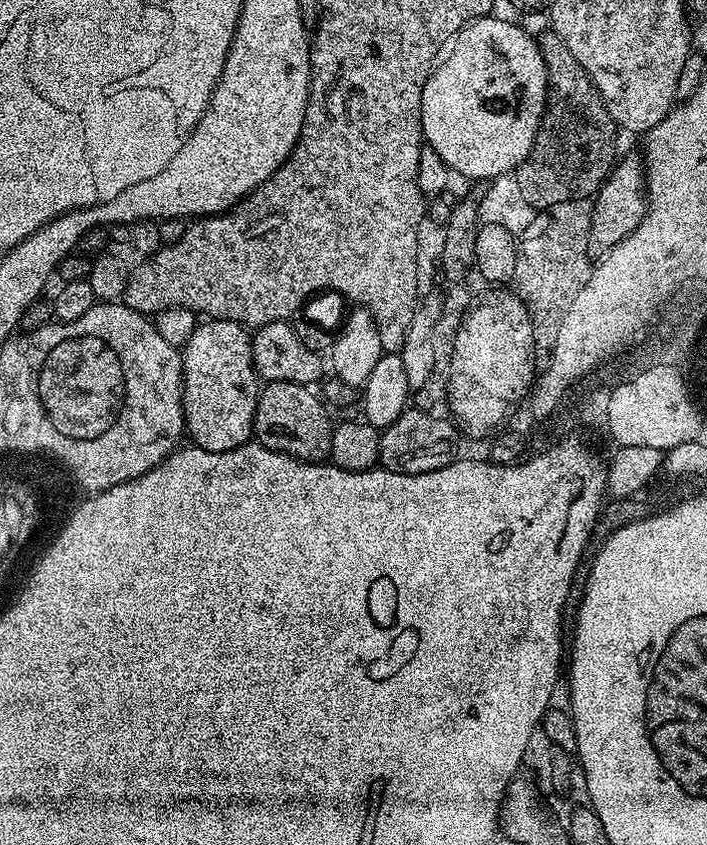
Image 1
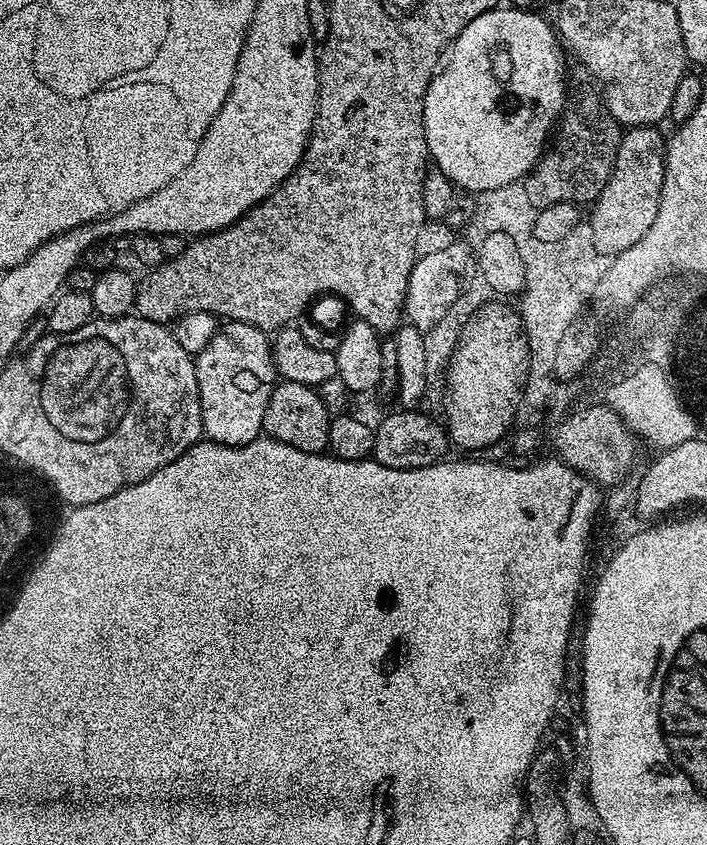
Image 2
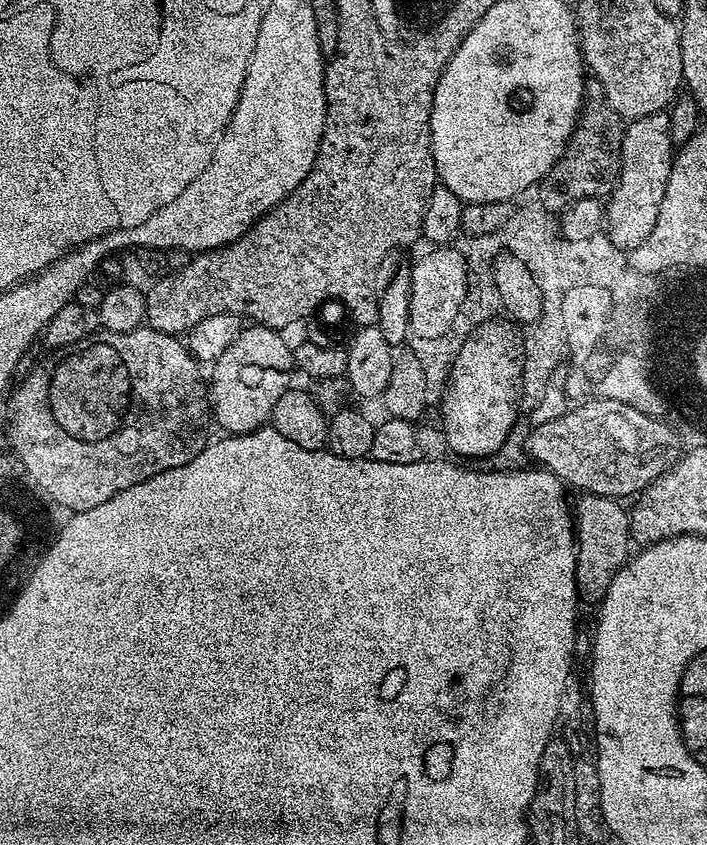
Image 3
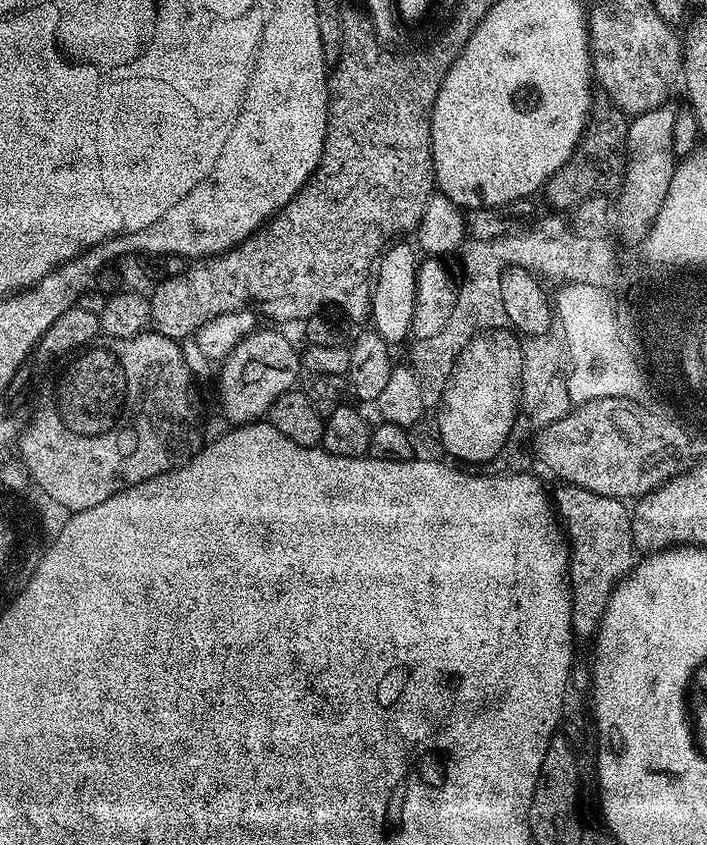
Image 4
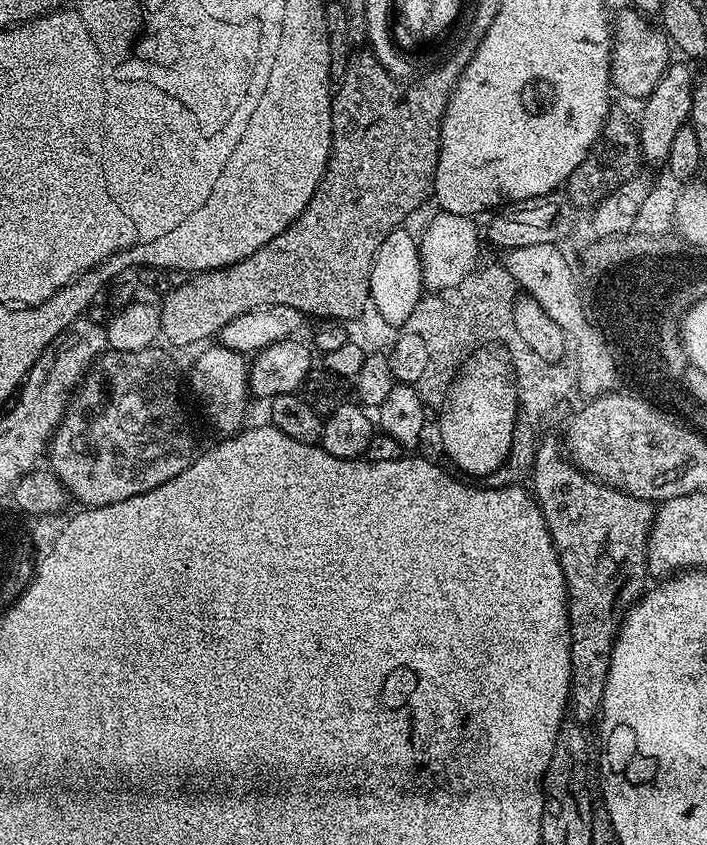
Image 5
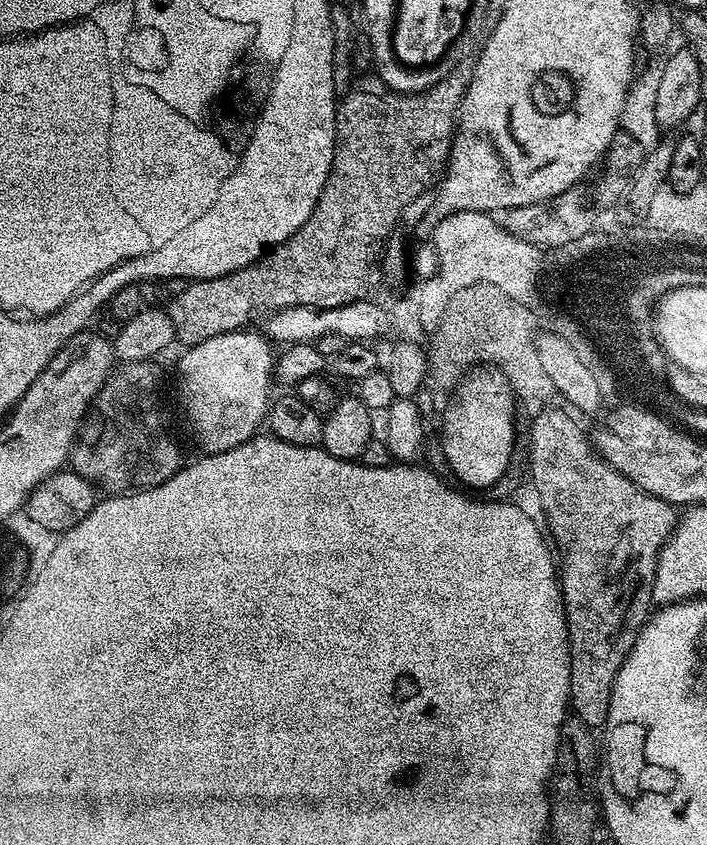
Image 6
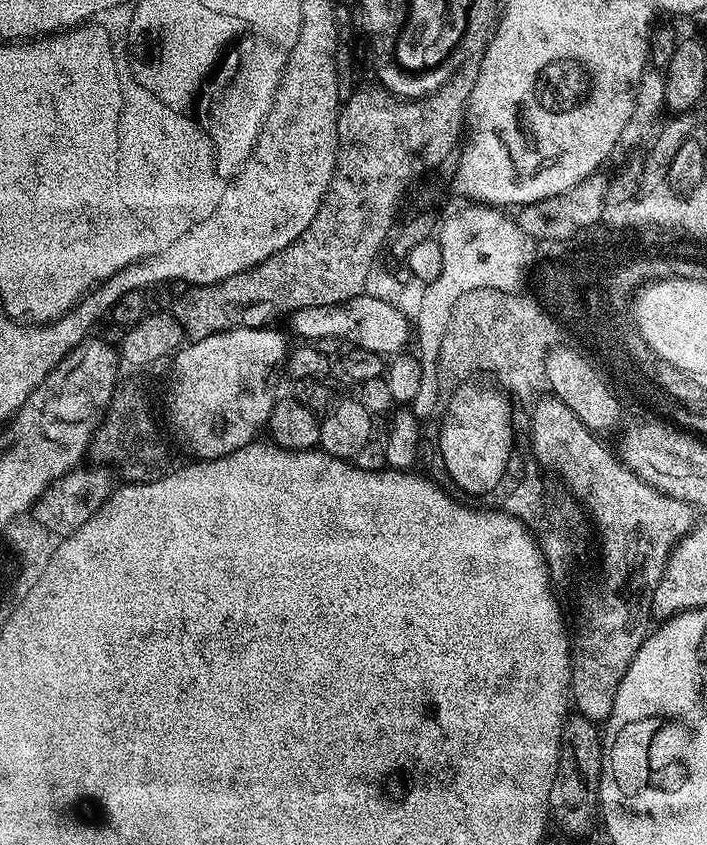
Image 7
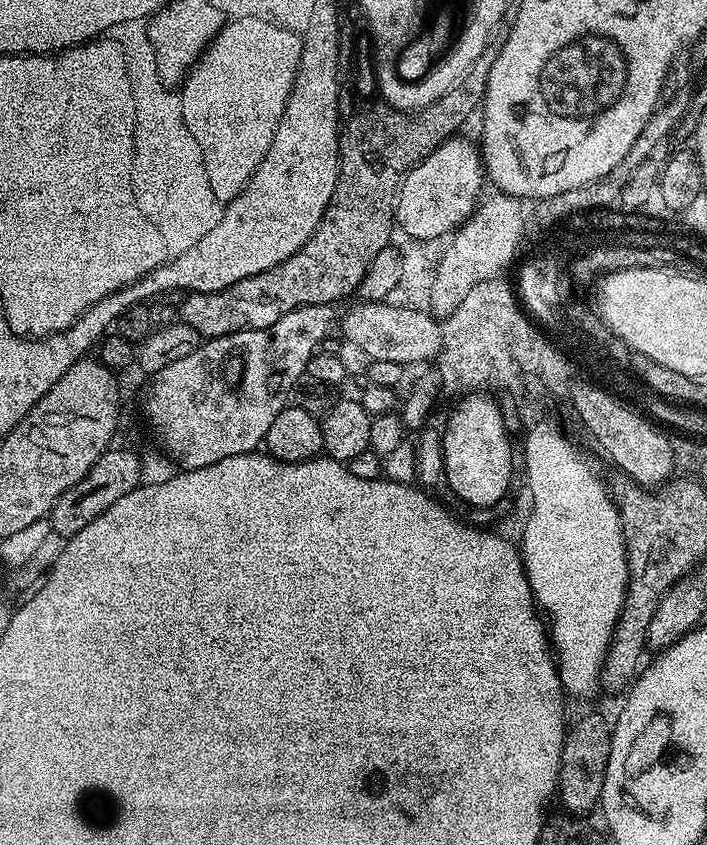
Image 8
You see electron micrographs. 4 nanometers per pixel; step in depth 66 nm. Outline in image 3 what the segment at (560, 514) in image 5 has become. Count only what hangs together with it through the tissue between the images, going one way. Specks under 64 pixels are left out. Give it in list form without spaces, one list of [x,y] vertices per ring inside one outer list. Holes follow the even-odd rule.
[[[592,495],[589,500],[584,500],[580,508],[574,514],[574,527],[576,529],[576,591],[579,599],[592,606],[599,605],[603,600],[614,574],[623,568],[630,559],[628,544],[630,545],[630,516],[623,508],[619,499]]]

